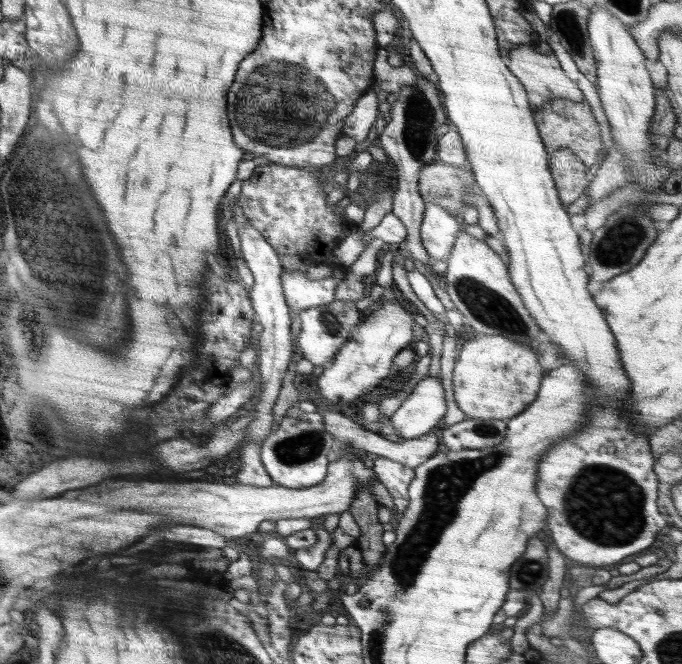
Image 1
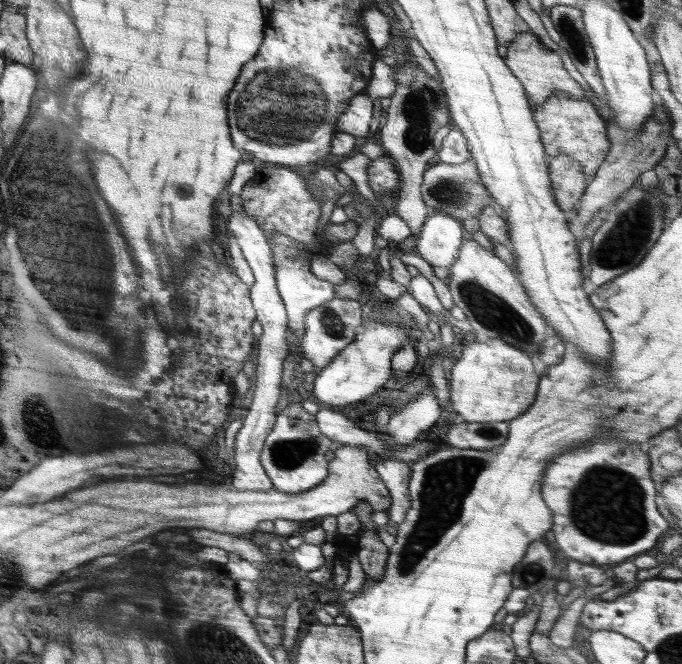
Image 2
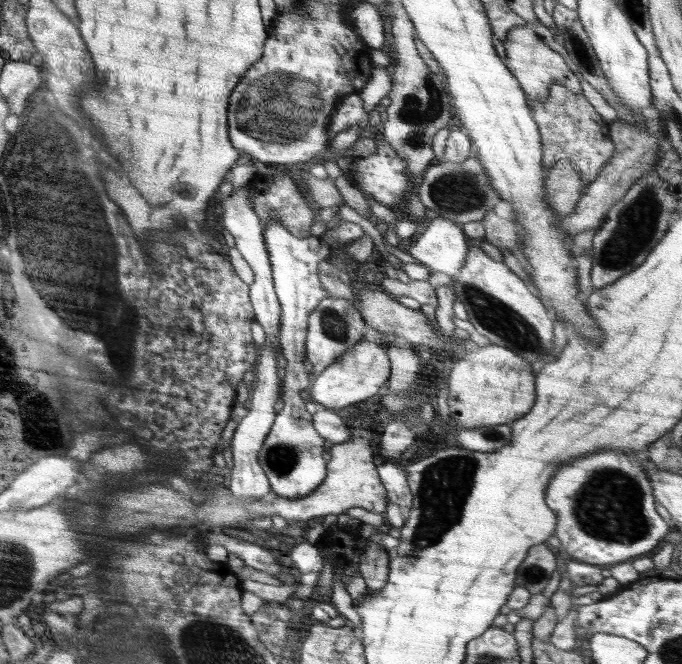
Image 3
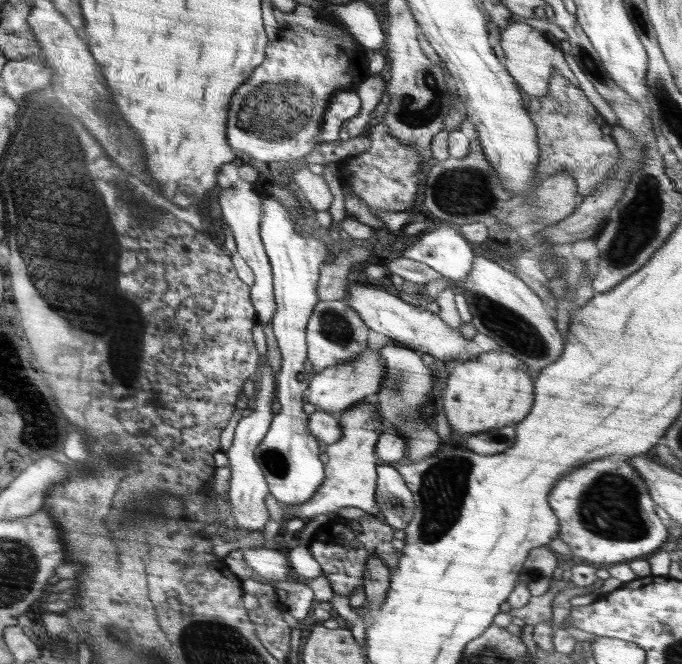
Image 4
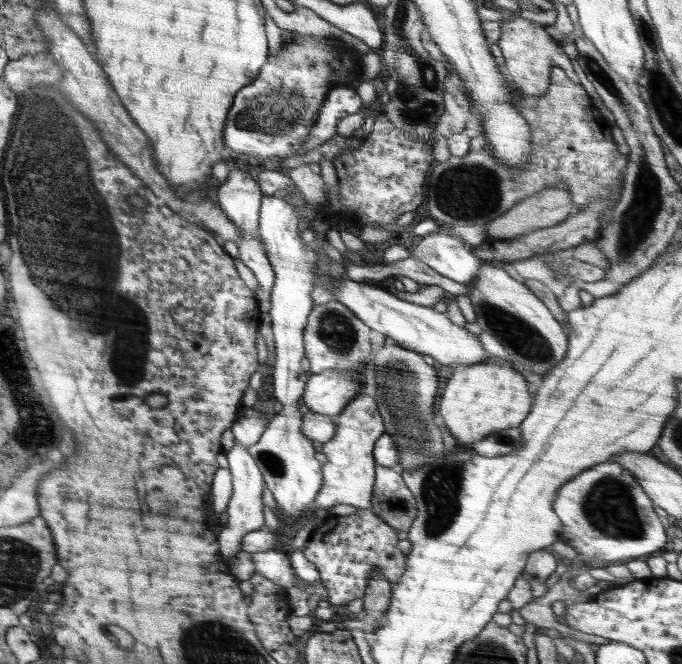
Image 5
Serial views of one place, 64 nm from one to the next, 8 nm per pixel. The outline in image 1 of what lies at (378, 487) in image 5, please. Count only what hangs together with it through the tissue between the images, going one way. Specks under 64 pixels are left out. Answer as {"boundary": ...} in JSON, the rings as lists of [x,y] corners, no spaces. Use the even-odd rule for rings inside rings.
{"boundary":[[[377,457],[372,469],[393,498],[395,504],[393,513],[400,517],[409,505],[408,489],[409,484],[414,480],[414,469],[386,457]]]}

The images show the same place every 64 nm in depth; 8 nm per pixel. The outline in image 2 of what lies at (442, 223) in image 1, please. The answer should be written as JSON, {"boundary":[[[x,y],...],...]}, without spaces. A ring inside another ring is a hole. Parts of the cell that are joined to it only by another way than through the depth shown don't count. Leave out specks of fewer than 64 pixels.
{"boundary":[[[432,209],[421,230],[413,253],[433,267],[452,267],[458,257],[460,243],[467,235],[461,221],[438,209]]]}

